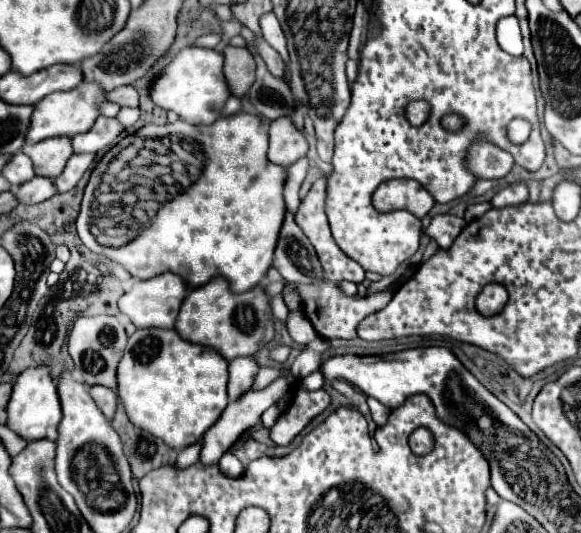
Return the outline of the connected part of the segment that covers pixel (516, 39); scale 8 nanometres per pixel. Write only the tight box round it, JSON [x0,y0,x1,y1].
[498,16,522,56]

